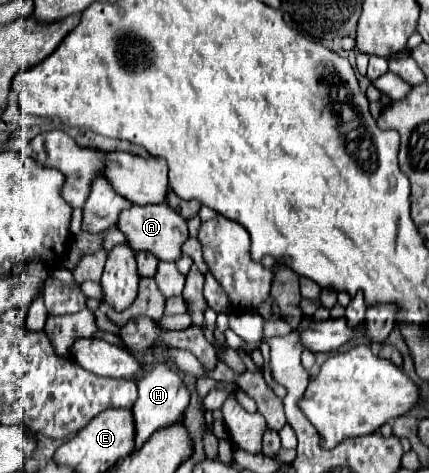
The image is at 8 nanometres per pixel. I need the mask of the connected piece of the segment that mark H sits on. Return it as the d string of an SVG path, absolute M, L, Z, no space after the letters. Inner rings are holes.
M158 364L152 372L144 374L138 380L138 400L132 406L132 416L134 416L134 426L136 426L134 450L140 450L142 444L152 436L152 432L180 422L188 406L188 400L190 400L190 394L186 386L182 384L180 376L174 370L170 370L166 364Z

